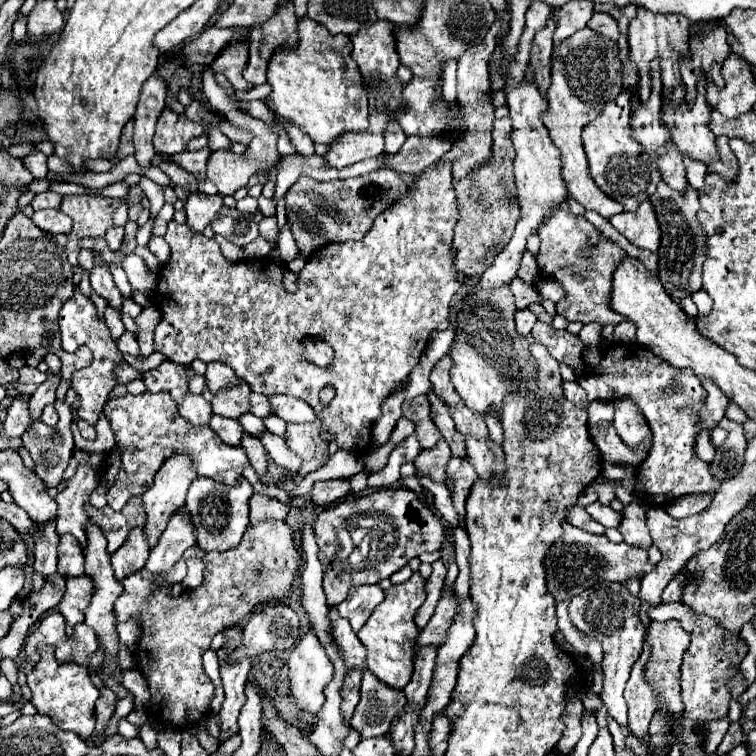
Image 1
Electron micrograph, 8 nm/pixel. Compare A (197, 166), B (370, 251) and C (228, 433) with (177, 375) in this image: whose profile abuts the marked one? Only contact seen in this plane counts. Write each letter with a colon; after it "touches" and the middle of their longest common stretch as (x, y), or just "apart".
A: apart
B: touches (177, 363)
C: apart

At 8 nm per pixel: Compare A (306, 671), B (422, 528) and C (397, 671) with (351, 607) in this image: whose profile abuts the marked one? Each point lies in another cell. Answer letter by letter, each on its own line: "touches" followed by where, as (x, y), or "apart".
A: apart
B: touches (354, 586)
C: touches (373, 611)

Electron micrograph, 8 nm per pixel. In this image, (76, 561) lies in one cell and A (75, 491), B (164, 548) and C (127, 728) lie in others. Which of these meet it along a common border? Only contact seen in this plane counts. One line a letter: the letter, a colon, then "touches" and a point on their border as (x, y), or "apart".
A: touches (74, 538)
B: apart
C: apart

